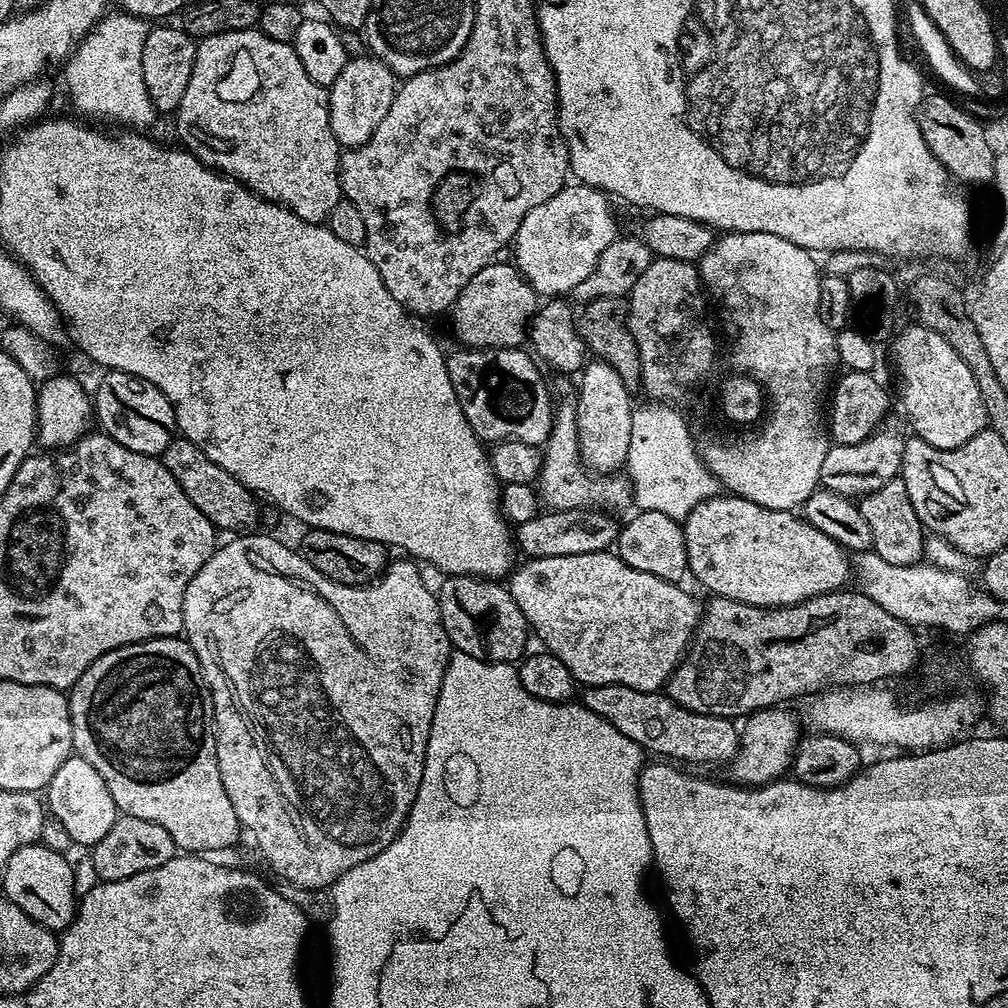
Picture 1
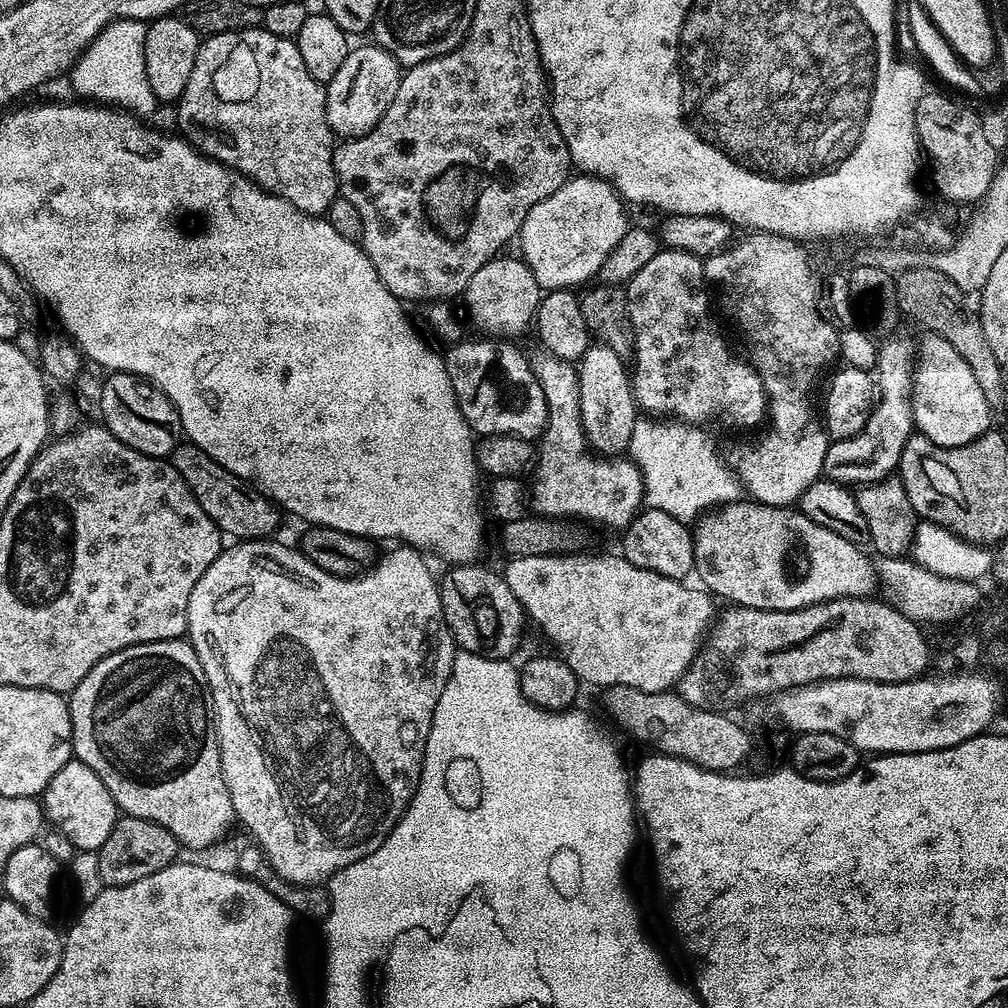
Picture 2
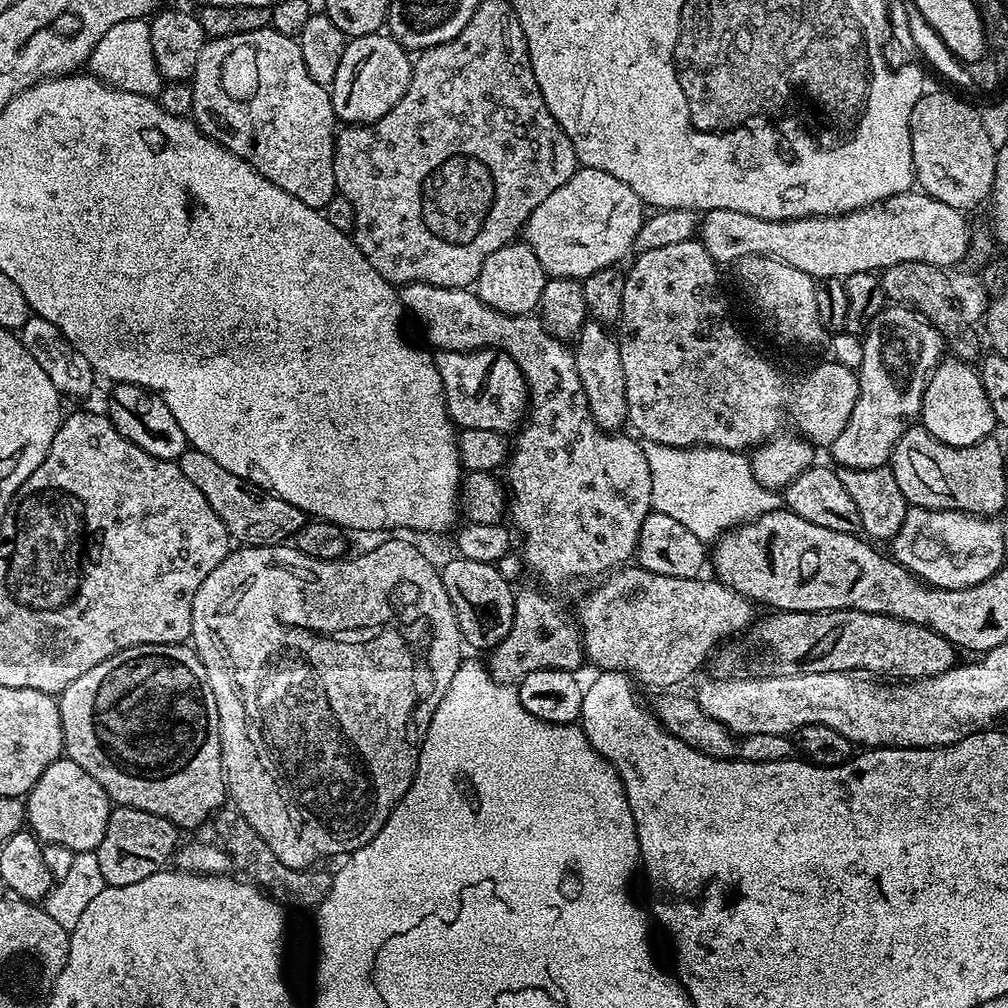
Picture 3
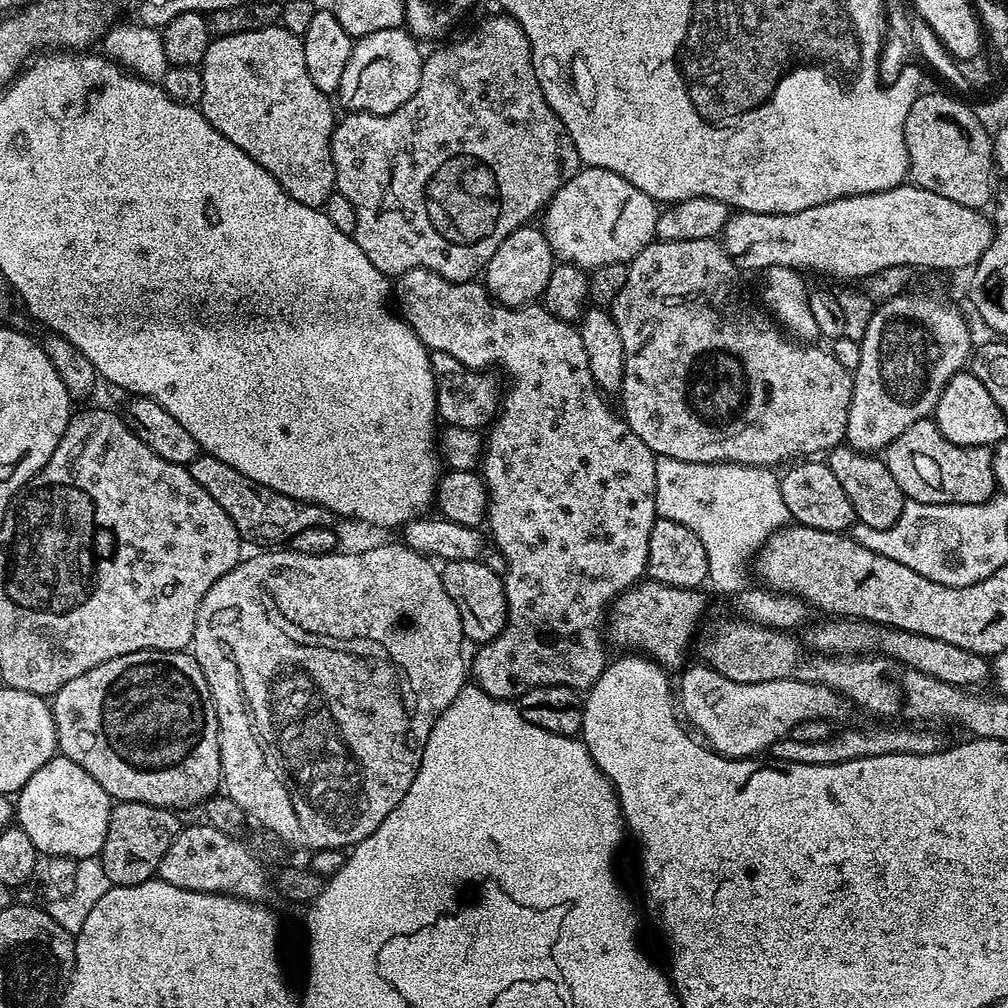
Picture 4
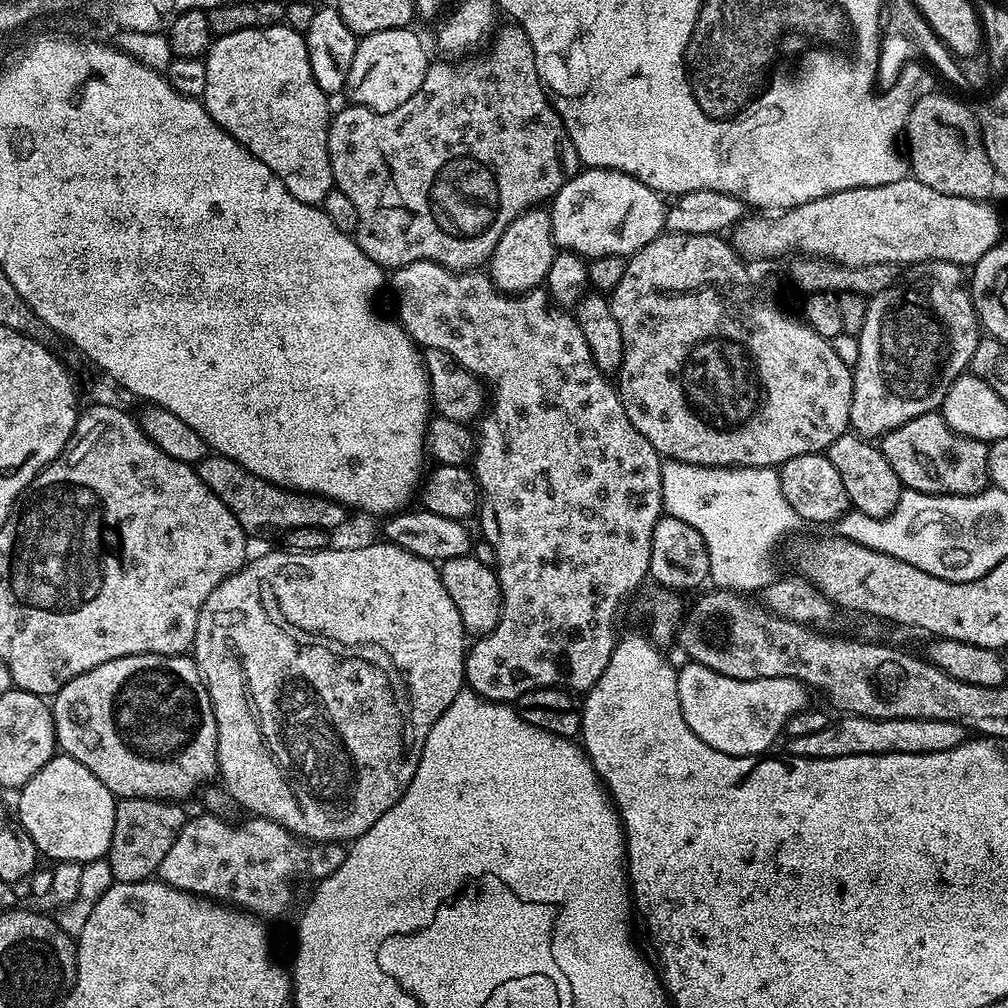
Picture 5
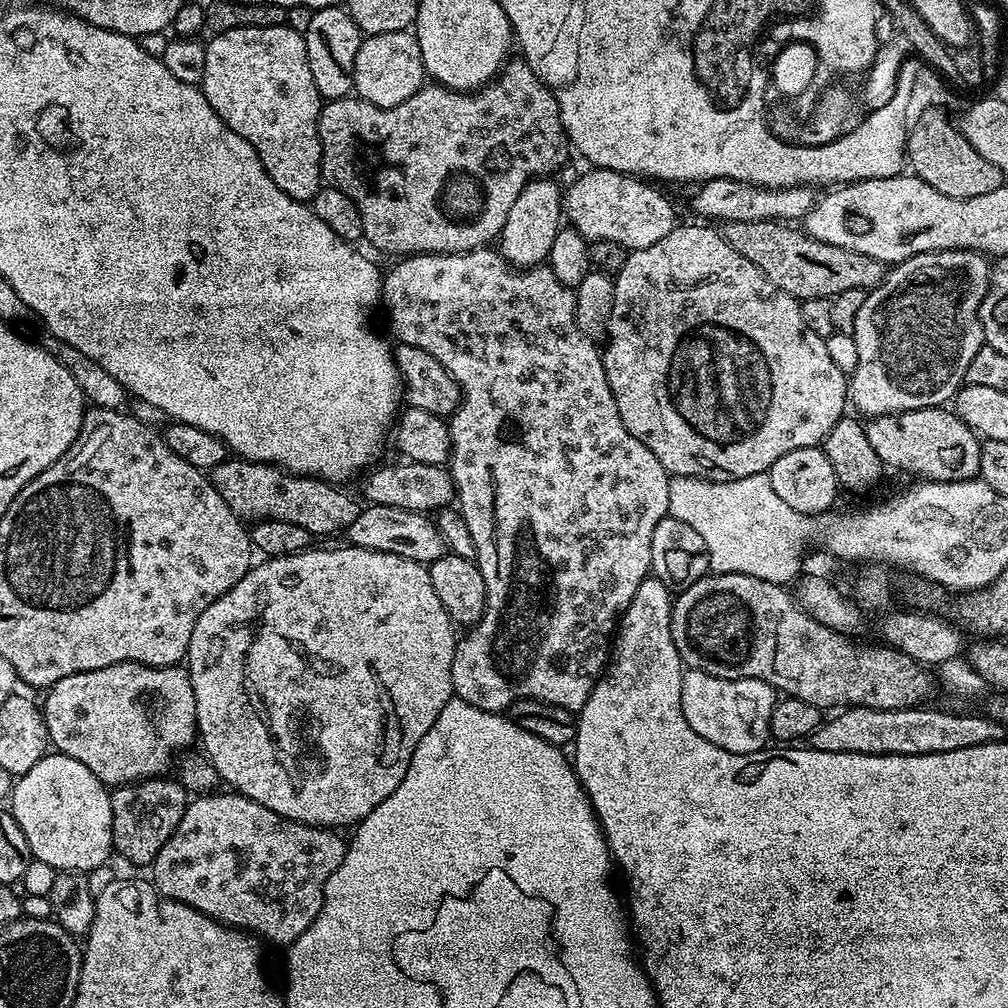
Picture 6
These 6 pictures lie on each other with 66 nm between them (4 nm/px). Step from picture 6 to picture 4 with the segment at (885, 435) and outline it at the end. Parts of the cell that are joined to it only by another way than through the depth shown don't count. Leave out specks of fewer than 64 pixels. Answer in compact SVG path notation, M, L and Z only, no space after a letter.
M929 418L914 422L910 430L902 430L902 434L898 434L898 438L894 438L894 442L883 449L882 459L890 474L894 474L894 482L898 482L909 500L927 504L981 504L998 492L992 469L992 455L993 449L988 446L962 446L950 442L941 434L935 419Z

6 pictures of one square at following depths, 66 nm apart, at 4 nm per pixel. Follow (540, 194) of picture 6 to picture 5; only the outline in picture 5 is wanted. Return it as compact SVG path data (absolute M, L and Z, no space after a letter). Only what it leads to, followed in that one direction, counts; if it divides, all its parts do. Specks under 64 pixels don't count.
M531 206L514 222L506 226L502 238L498 238L498 246L490 257L490 275L497 288L509 294L531 292L541 287L548 279L550 262L554 262L558 249L552 239L552 213L544 206Z

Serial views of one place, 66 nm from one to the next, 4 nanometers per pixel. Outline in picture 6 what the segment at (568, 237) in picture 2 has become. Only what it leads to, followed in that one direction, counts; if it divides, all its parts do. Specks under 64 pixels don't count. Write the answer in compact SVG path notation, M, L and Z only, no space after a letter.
M593 167L592 172L584 172L563 193L563 215L567 223L578 230L578 234L589 242L605 240L606 242L618 242L618 246L629 250L654 246L654 242L666 238L670 230L674 230L678 223L676 208L659 192L651 183L643 179L629 176L626 172L615 172L609 168Z

